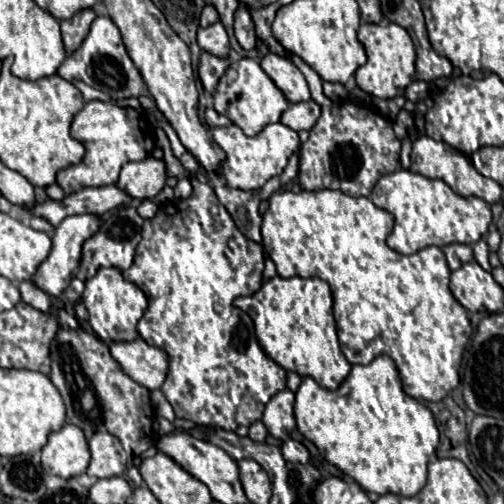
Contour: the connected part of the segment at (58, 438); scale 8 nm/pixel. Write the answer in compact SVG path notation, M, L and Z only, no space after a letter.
M65 424L61 430L55 430L49 434L49 440L41 454L41 464L47 474L57 474L61 478L71 478L77 474L83 474L89 464L89 446L83 430L75 424Z

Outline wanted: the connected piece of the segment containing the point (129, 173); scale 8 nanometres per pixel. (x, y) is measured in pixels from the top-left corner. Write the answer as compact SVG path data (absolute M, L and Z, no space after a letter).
M145 158L141 162L127 162L121 168L117 186L123 188L131 198L153 198L157 196L167 180L167 168L163 160Z

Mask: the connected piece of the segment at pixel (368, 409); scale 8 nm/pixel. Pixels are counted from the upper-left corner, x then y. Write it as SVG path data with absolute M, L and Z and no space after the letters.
M377 356L367 366L353 366L337 390L325 390L313 378L303 378L295 392L295 420L299 432L319 448L327 462L335 464L363 490L377 494L415 496L427 482L427 464L439 446L439 430L431 410L403 392L395 362L389 356Z

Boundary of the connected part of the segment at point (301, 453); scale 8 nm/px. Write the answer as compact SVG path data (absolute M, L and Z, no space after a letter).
M287 440L287 442L283 442L281 450L283 450L283 456L285 456L289 462L301 464L307 464L309 462L309 450L307 450L301 442Z

